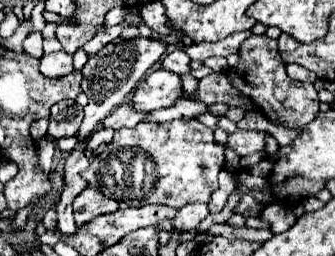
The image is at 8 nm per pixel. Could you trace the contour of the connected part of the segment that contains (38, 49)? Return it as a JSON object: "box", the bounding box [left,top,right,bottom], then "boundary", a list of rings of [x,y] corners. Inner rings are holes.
{"box":[24,31,42,57],"boundary":[[[32,31],[26,39],[24,39],[24,51],[32,53],[34,57],[42,57],[42,33],[40,31]]]}

